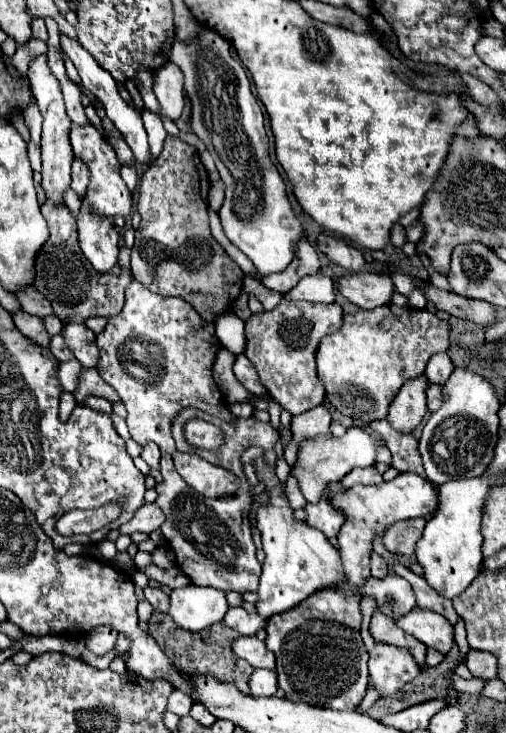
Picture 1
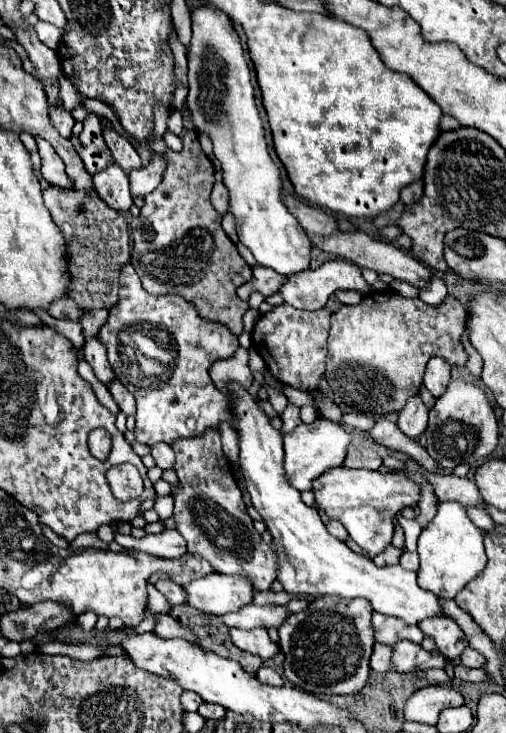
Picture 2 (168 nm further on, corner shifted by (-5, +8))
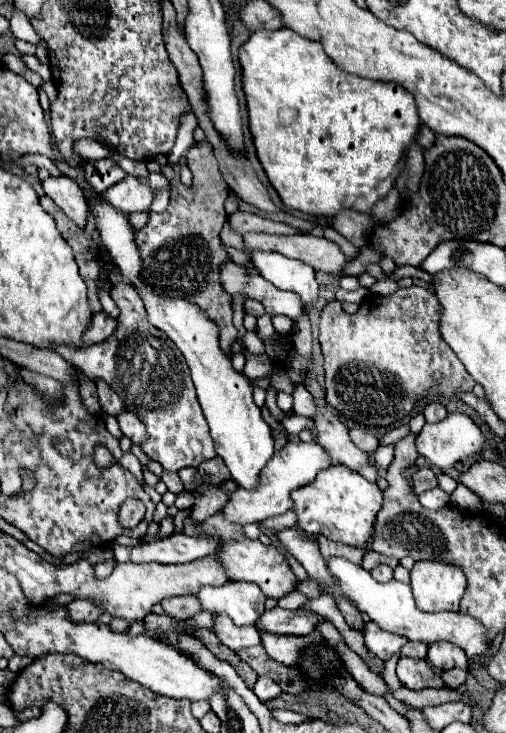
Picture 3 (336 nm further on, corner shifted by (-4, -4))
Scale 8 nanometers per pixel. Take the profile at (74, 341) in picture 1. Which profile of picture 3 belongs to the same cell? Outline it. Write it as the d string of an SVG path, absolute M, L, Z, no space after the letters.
M101 380L97 382L97 392L99 392L99 402L101 402L103 414L107 414L107 416L119 416L125 410L123 400L105 382L101 382Z

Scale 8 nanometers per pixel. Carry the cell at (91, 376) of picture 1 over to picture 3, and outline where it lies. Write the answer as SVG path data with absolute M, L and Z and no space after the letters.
M123 412L117 416L119 426L123 430L123 434L133 442L133 444L143 444L147 440L147 432L145 432L145 424L133 414L133 412Z

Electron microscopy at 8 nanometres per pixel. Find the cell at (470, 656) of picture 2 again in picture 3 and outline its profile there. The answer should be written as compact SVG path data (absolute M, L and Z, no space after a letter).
M453 668L453 670L445 670L441 674L441 680L447 688L459 688L465 680L467 680L467 670L461 670L461 668Z

